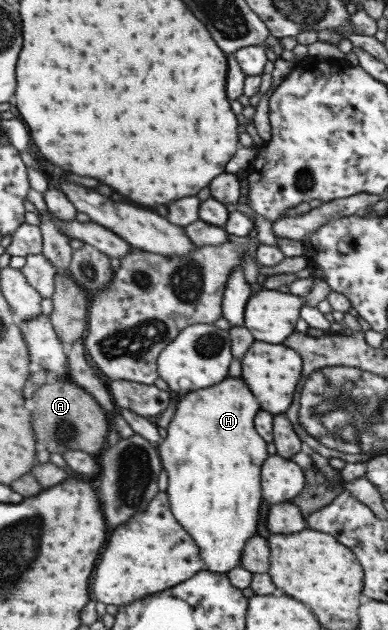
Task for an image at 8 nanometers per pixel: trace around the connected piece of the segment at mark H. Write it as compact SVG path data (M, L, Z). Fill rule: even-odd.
M227 378L223 382L218 382L212 387L202 388L189 392L179 397L179 404L177 412L173 416L169 428L167 428L167 438L161 440L158 444L158 454L162 462L163 469L168 474L168 487L166 493L168 494L171 512L173 516L180 522L181 528L191 536L191 539L197 543L200 548L201 558L208 566L208 569L213 572L220 572L227 574L233 567L240 566L243 547L247 540L257 536L257 529L259 522L259 508L261 508L262 490L261 490L261 468L265 460L269 457L267 452L267 443L257 432L253 426L253 418L259 412L259 402L255 400L255 396L251 394L251 390L247 388L247 384L241 378Z

